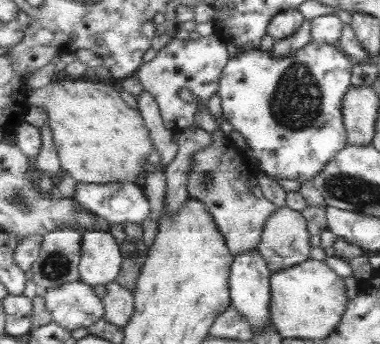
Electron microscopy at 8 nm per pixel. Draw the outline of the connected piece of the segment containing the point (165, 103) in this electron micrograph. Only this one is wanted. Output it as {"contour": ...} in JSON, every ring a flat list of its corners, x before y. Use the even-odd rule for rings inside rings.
{"contour":[[216,32,209,36,201,36,185,40,174,37,163,50,157,51,156,56,145,62,134,77,143,81,145,89,153,93,159,101,165,125,175,134,180,134,187,128,195,126,195,116,199,114,200,106,207,108,207,103,221,88,223,72,232,59,229,44],[183,88,188,88,197,100,187,102,179,96]]}

